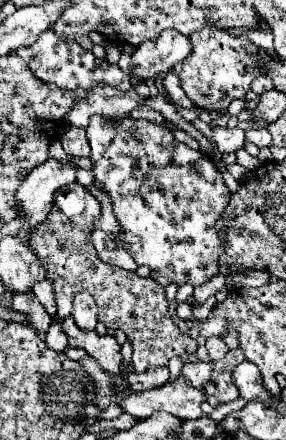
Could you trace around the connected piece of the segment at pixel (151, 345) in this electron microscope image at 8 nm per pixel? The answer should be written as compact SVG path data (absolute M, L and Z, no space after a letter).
M70 183L66 187L60 187L54 193L54 205L50 215L46 217L46 221L32 233L32 251L36 251L36 255L42 255L42 265L46 269L46 279L52 281L54 285L54 297L56 297L56 305L58 305L58 295L74 295L74 289L84 289L88 291L98 305L98 321L102 321L106 327L112 329L122 329L126 333L126 337L130 339L134 353L132 353L132 367L136 373L144 373L148 367L162 367L168 365L168 361L172 357L180 357L184 353L196 353L196 341L188 335L182 335L180 329L174 325L170 313L168 313L168 299L164 295L164 287L160 283L156 283L150 277L138 277L134 271L126 271L120 267L112 267L106 265L98 259L94 245L90 243L90 227L84 225L92 225L96 219L100 217L100 203L96 201L96 197L80 183Z

